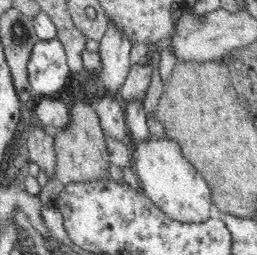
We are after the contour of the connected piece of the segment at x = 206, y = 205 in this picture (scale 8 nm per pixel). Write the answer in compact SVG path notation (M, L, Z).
M149 135L147 142L138 144L135 148L135 144L130 144L129 149L131 153L131 167L137 174L141 188L144 194L169 218L175 221L182 221L182 223L201 223L201 221L207 221L209 215L211 215L211 188L208 183L203 179L203 176L191 165L179 144L170 137L163 137L161 139L153 138Z

